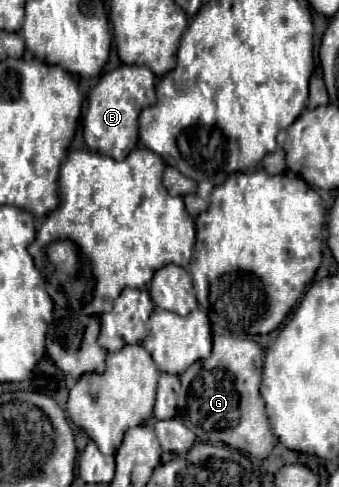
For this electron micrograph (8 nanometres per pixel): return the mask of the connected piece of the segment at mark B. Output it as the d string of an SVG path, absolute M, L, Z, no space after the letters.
M121 65L115 71L105 73L93 87L87 99L87 115L83 119L83 137L87 147L97 149L117 161L123 161L127 153L137 147L139 113L155 103L155 75L143 65Z

